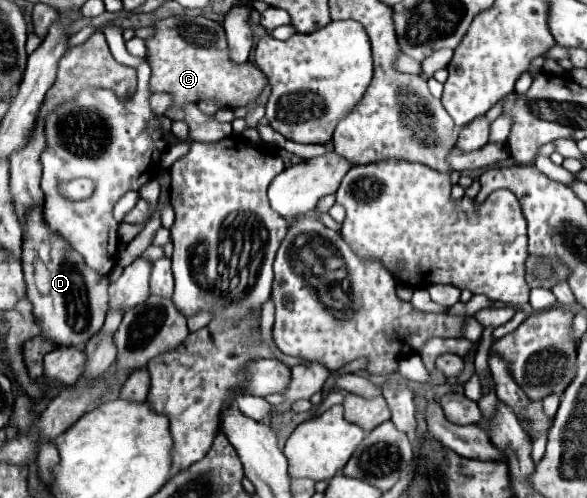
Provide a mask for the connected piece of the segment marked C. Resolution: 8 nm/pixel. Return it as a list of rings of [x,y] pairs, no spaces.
[[[168,17],[154,23],[156,35],[146,41],[148,63],[152,67],[150,87],[154,93],[172,93],[176,105],[212,99],[224,107],[244,107],[258,99],[268,85],[266,75],[252,63],[234,63],[230,59],[222,23],[198,17]]]

